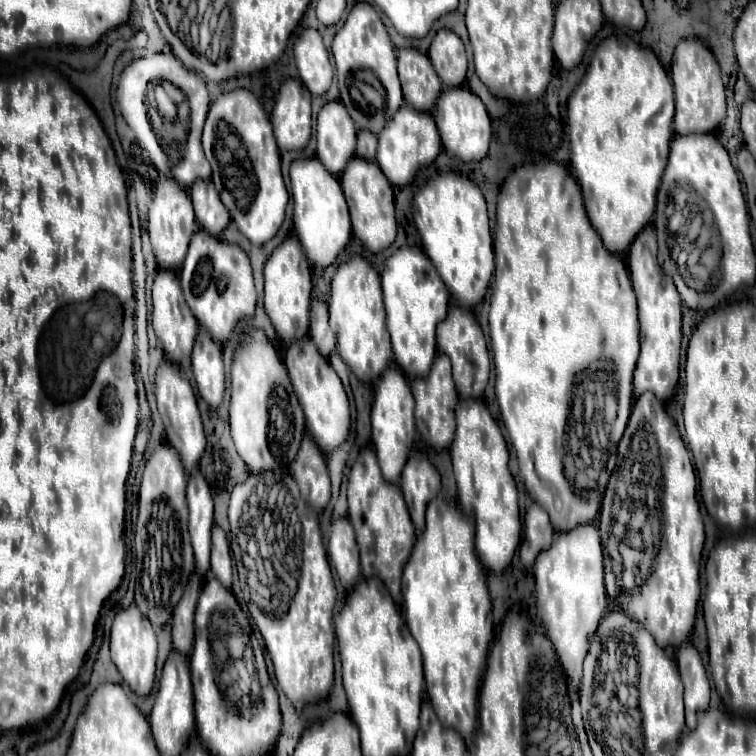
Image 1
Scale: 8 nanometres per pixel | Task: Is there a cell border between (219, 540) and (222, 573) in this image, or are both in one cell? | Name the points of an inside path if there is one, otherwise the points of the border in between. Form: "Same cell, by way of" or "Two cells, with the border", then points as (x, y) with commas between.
Same cell, by way of (223, 557)

